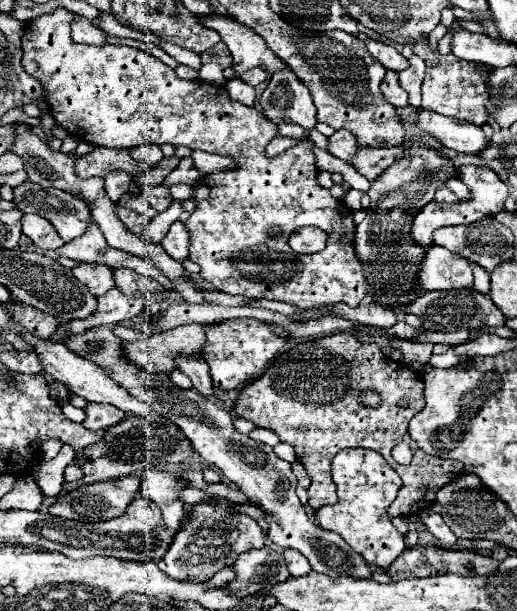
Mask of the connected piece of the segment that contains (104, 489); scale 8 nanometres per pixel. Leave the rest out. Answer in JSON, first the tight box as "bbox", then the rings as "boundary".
{"bbox":[50,476,140,522],"boundary":[[[124,476],[116,480],[104,480],[80,486],[72,492],[66,492],[58,496],[58,500],[50,506],[52,516],[68,518],[68,520],[82,520],[82,522],[100,522],[100,520],[112,520],[116,516],[122,516],[126,506],[134,500],[134,496],[140,490],[140,476]]]}

